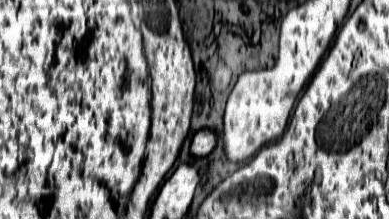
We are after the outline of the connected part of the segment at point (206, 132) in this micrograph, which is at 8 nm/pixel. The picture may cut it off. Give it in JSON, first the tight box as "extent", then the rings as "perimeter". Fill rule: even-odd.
{"extent":[190,129,216,157],"perimeter":[[[200,129],[190,143],[192,157],[206,157],[216,147],[216,135],[210,129]]]}

